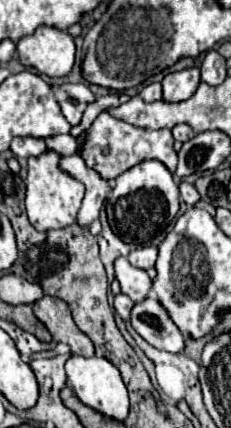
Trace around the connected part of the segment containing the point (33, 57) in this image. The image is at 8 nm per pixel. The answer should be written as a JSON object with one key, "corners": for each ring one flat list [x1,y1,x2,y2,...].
{"corners":[[39,27,33,35,27,35,17,43,17,53,21,65,33,67,47,77,65,77,75,61,75,43,67,31,55,27]]}

